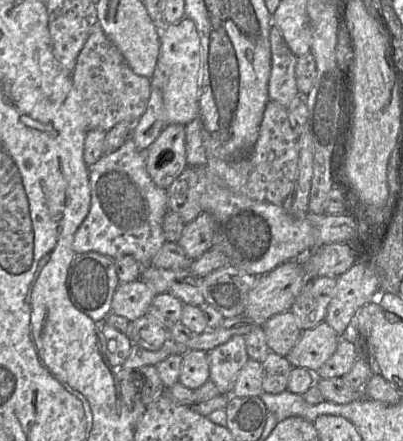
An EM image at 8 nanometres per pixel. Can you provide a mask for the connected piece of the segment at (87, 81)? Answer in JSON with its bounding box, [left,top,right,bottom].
[72,24,150,132]

